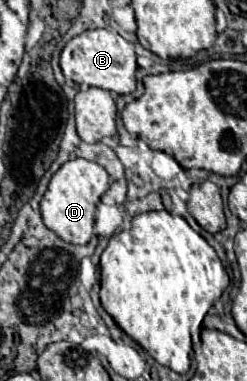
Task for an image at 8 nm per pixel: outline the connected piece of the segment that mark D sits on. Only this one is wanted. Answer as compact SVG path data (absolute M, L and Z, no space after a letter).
M85 158L65 162L53 174L49 188L41 200L41 216L45 226L55 234L59 234L59 238L63 238L65 242L87 244L93 236L97 204L107 190L109 190L109 174L107 170L103 170L103 166Z

